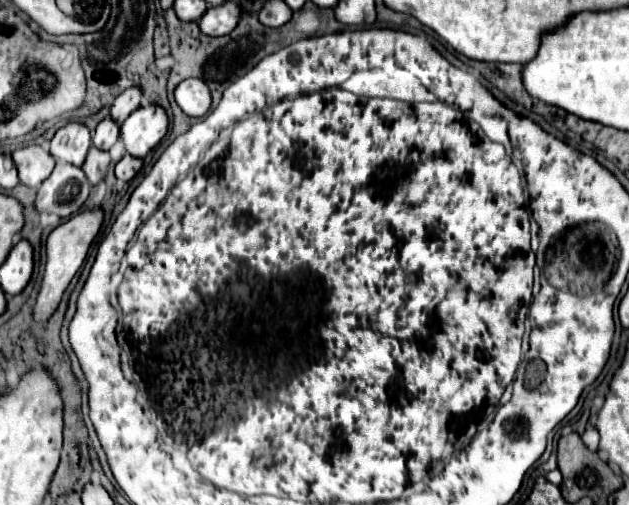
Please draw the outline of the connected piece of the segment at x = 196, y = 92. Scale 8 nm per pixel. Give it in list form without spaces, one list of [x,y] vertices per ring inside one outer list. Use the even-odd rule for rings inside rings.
[[[185,79],[175,89],[175,101],[185,115],[203,117],[211,107],[211,93],[201,79]]]

